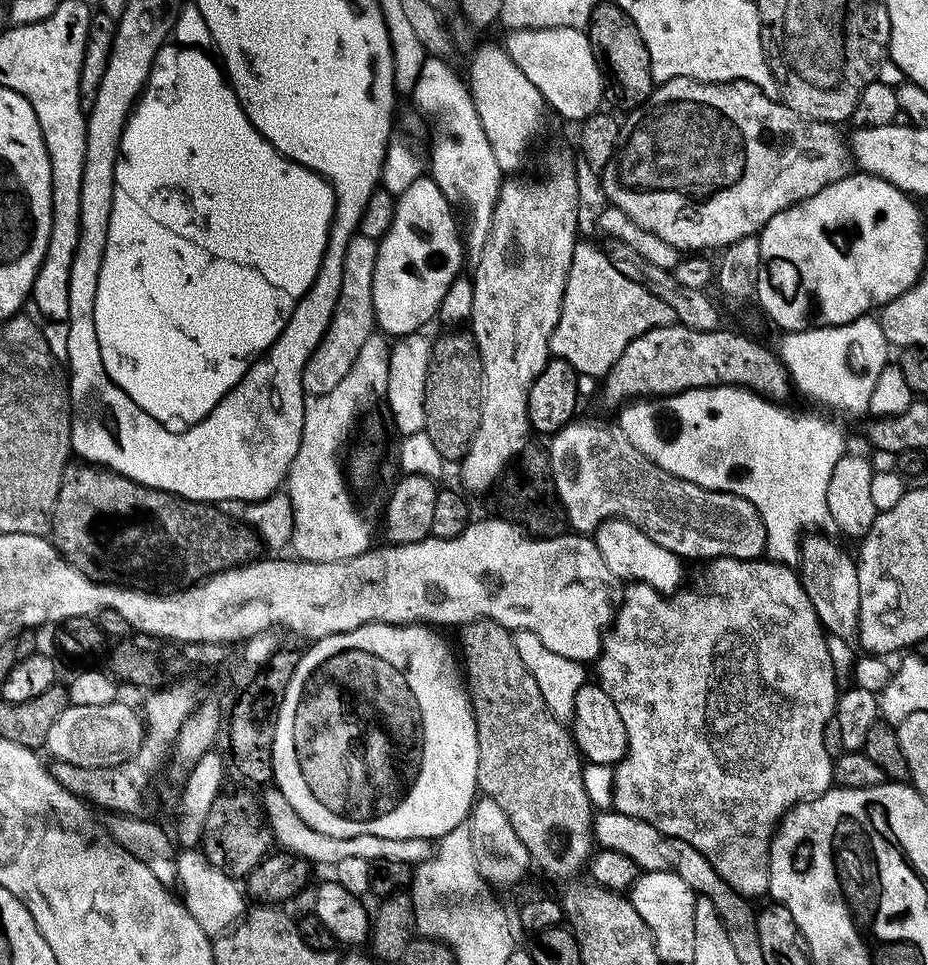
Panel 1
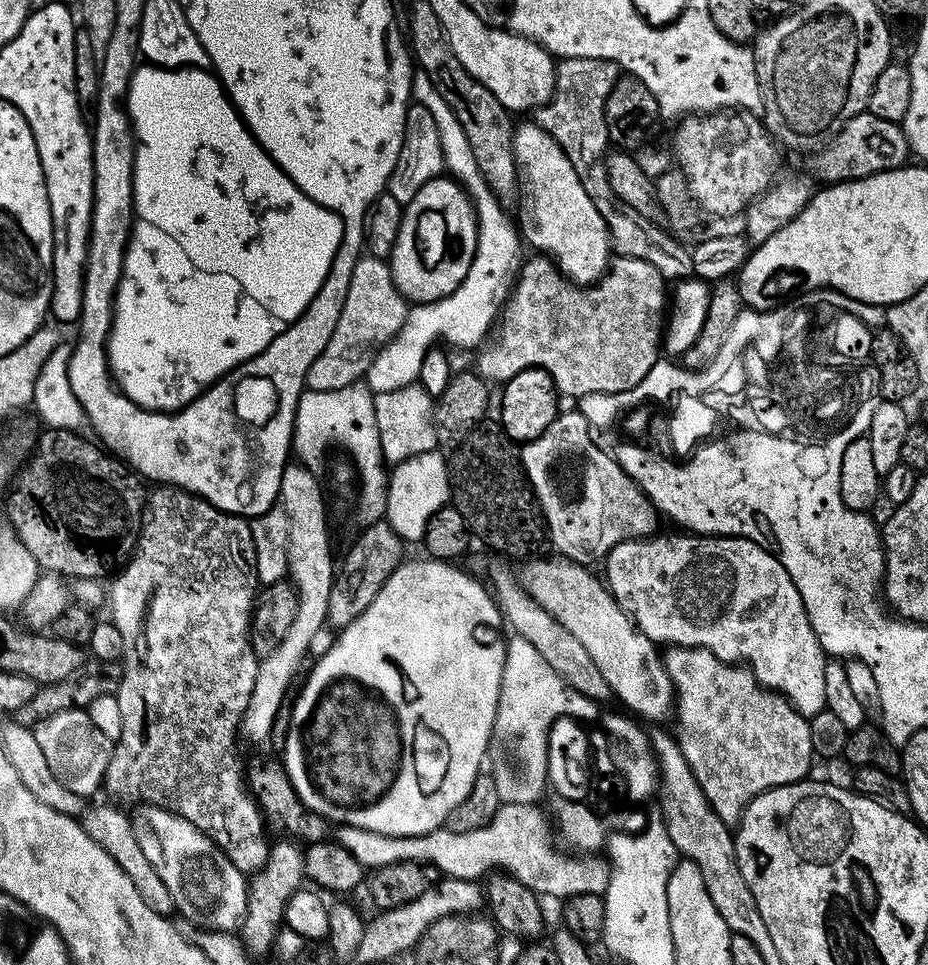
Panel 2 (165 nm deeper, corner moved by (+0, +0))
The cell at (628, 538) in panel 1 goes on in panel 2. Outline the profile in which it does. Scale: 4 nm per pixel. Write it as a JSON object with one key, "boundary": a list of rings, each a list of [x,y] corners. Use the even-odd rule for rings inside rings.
{"boundary":[[[680,534],[684,536],[667,540],[660,535],[615,544],[602,564],[609,592],[640,632],[657,646],[705,648],[720,660],[743,662],[751,667],[759,684],[780,693],[804,716],[810,718],[822,711],[826,702],[826,654],[810,626],[802,594],[798,594],[798,586],[776,553],[767,552],[745,536]]]}

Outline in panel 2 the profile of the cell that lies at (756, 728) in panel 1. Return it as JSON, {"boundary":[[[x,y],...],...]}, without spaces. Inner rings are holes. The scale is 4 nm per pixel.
{"boundary":[[[672,646],[663,653],[662,659],[672,683],[674,717],[680,723],[674,728],[676,741],[680,743],[682,754],[698,780],[702,794],[722,822],[735,825],[744,808],[751,800],[758,798],[758,794],[783,784],[797,784],[811,773],[808,771],[812,768],[814,753],[810,742],[809,717],[801,714],[780,693],[759,684],[751,667],[720,660],[705,648]]]}

